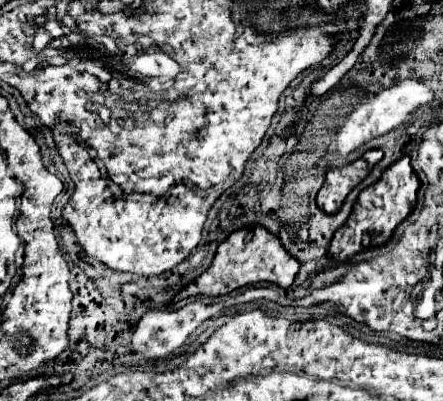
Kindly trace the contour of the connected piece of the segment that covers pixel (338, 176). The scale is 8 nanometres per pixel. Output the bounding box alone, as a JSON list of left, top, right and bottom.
[316,157,372,215]

